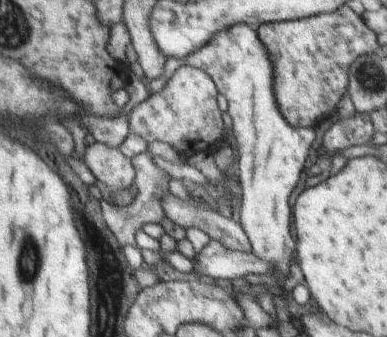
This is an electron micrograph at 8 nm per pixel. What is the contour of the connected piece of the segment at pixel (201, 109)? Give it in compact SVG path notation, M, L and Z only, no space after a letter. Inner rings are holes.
M179 66L159 92L129 110L129 130L153 147L157 141L177 148L180 156L191 157L196 152L214 151L223 140L223 123L217 108L217 92L209 76L193 66Z

